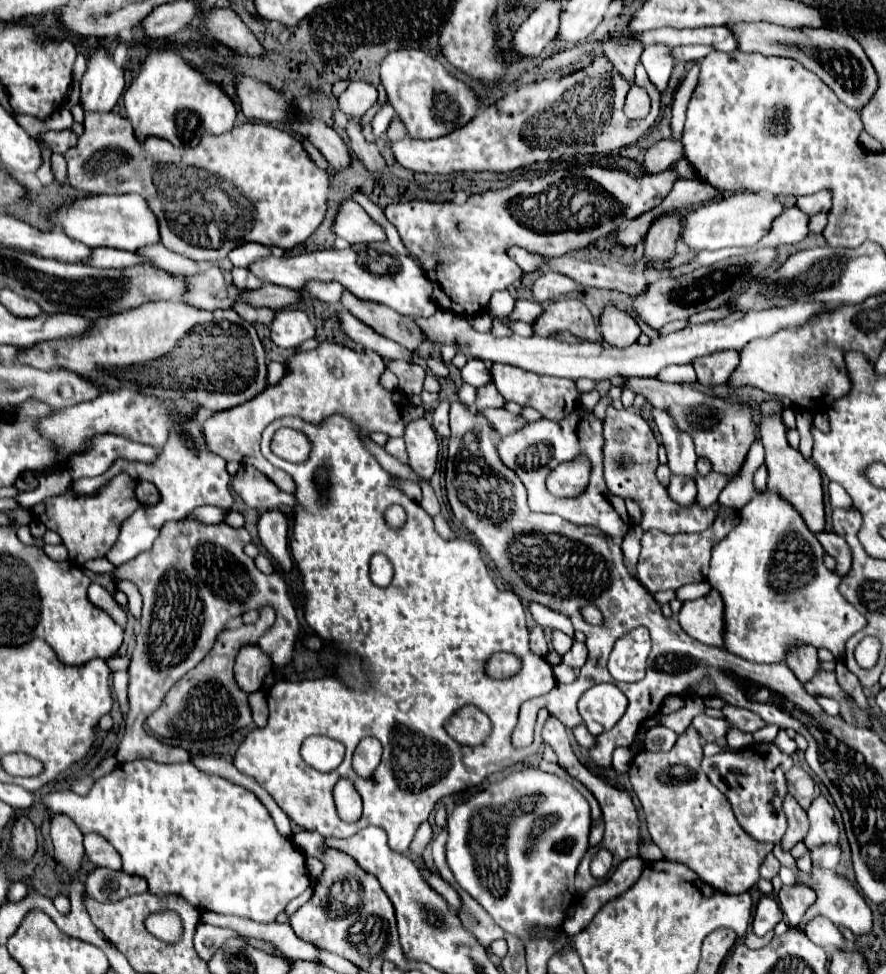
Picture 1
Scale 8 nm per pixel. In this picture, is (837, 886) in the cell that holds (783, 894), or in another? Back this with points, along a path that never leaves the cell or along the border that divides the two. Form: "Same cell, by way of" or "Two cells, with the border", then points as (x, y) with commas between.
Two cells, with the border (783, 885), (802, 884), (806, 885), (806, 887), (811, 887), (815, 893), (814, 904), (807, 910), (802, 922), (799, 924), (799, 928)

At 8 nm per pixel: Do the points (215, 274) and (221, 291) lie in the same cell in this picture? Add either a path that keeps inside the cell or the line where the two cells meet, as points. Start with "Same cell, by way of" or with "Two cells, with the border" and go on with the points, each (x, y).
Same cell, by way of (218, 283)

